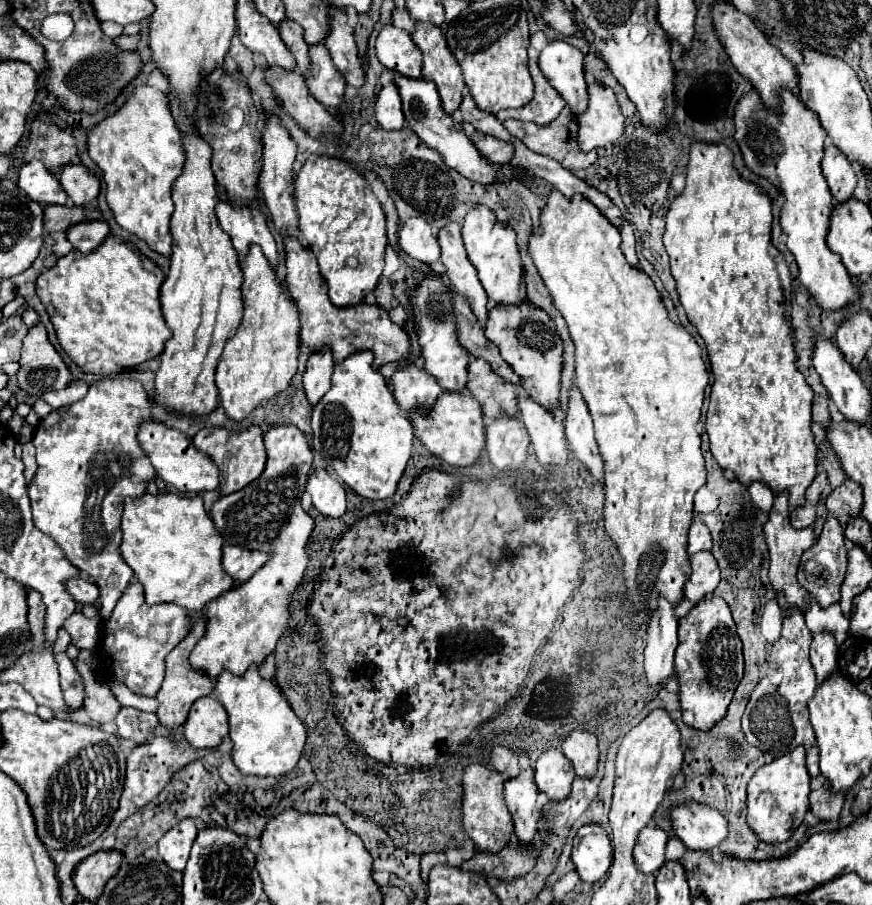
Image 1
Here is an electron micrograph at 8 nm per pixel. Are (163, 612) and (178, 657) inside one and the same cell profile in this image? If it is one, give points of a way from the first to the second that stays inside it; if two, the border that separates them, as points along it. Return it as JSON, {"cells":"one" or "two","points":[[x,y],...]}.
{"cells":"two","points":[[155,697],[165,677],[166,655],[182,641],[187,635],[187,630],[190,630],[190,613]]}

